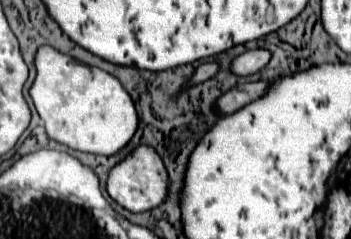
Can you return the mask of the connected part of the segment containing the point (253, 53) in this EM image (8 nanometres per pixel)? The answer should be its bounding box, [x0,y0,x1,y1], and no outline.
[230,50,270,76]

